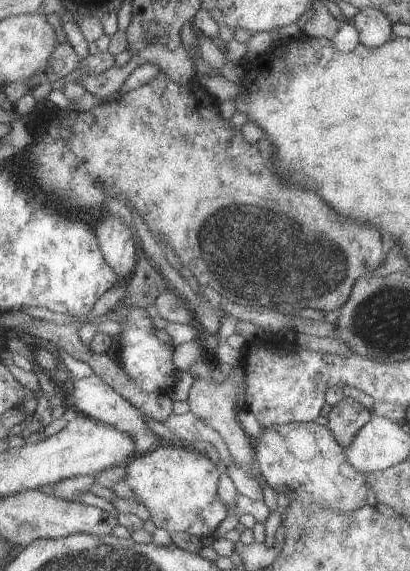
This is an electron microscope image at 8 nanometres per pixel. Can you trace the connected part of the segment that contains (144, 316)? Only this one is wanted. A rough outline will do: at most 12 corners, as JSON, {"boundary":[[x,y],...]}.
{"boundary":[[144,309],[126,316],[115,361],[146,393],[166,393],[172,351]]}

